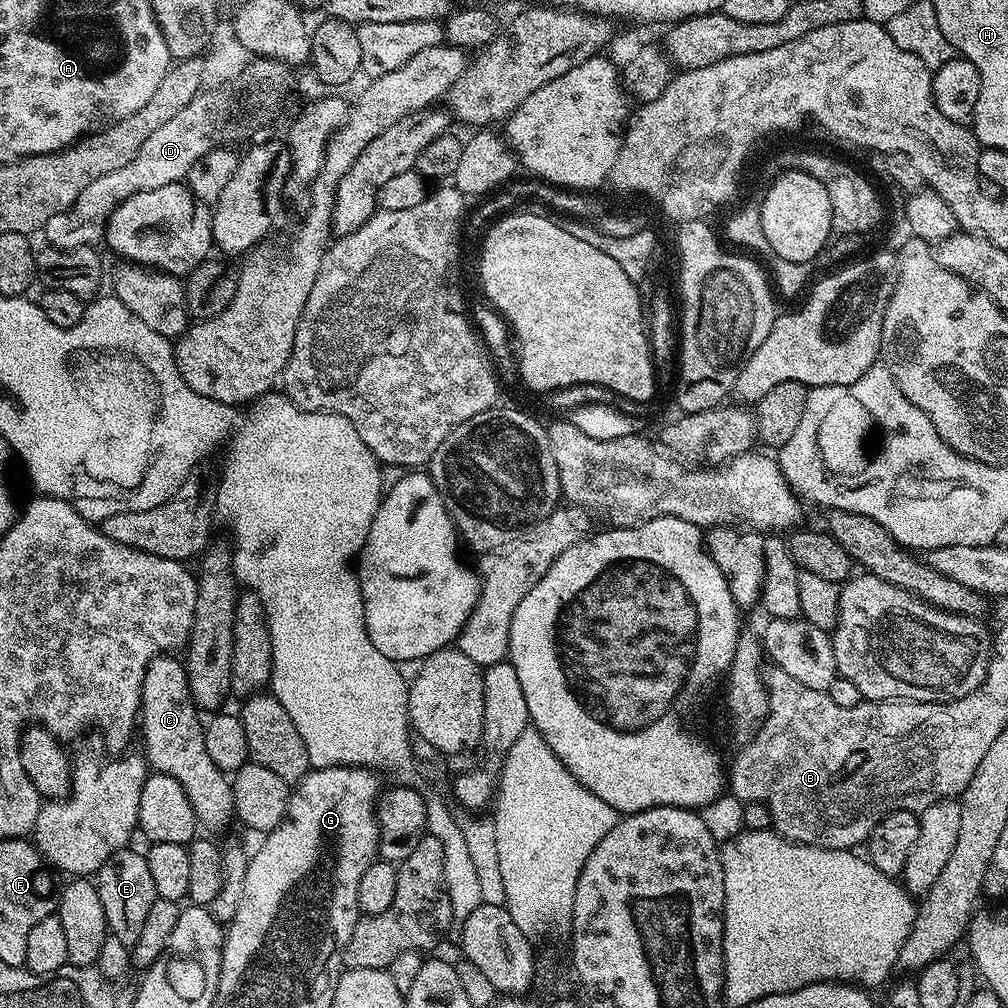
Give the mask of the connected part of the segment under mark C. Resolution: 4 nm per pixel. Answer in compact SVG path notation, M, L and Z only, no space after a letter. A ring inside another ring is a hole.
M165 654L154 658L150 662L150 666L146 670L146 678L142 682L142 698L140 699L140 715L139 723L144 728L144 750L145 759L148 761L149 769L152 772L161 772L162 774L170 774L170 778L174 778L178 782L178 786L182 786L182 790L186 790L186 798L190 798L190 806L194 806L194 814L196 815L196 823L201 829L209 828L210 831L216 832L219 828L224 828L228 823L234 820L234 794L232 793L232 781L222 770L218 770L218 766L214 766L214 761L210 759L210 754L206 754L206 742L204 741L204 724L202 723L201 713L198 711L196 703L192 701L190 694L190 682L188 681L188 670L183 659L175 660L177 657L172 654Z

